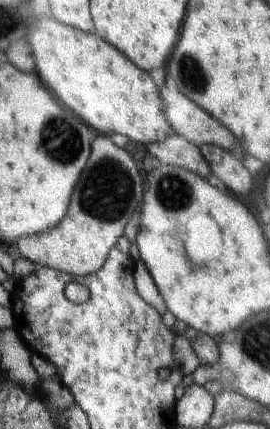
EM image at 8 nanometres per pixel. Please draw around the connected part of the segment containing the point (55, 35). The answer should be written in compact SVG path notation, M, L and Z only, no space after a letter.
M34 16L34 23L30 27L30 35L27 35L27 39L36 55L38 73L42 75L42 79L46 79L48 87L54 89L56 95L71 110L77 111L78 115L82 115L82 119L86 119L101 134L121 133L129 140L143 145L158 143L174 135L173 125L169 123L165 104L162 103L161 91L152 81L152 77L148 72L142 71L123 52L118 51L109 40L105 40L98 33L92 35L80 31L77 27L70 27L58 21L56 17L41 16Z

